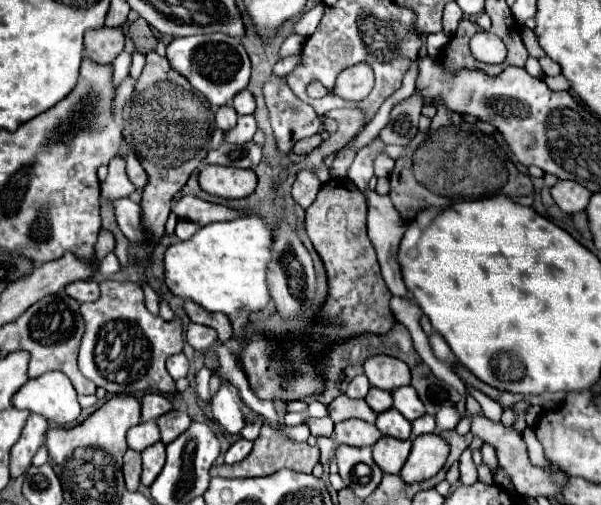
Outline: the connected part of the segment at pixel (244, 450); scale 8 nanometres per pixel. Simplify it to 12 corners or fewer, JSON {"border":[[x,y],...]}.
{"border":[[240,438],[228,448],[226,464],[240,462],[250,454],[252,442]]}

